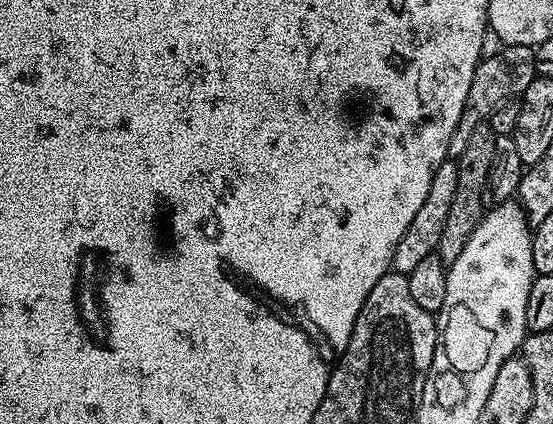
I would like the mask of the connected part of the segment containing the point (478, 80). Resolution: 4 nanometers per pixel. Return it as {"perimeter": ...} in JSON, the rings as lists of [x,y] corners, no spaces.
{"perimeter":[[[506,44],[501,47],[499,54],[484,57],[471,78],[471,90],[467,90],[465,109],[455,126],[455,134],[451,134],[449,156],[453,158],[461,156],[467,146],[467,138],[471,138],[475,126],[488,121],[495,106],[499,106],[503,101],[520,98],[527,90],[527,86],[531,86],[531,82],[537,77],[537,54],[533,48]]]}

